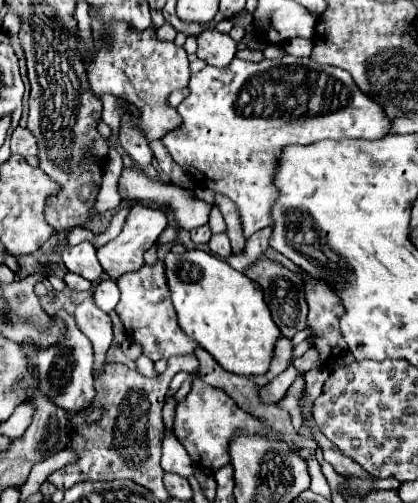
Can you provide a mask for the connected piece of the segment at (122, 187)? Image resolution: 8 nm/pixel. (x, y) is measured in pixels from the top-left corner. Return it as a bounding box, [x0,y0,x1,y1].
[118,167,212,231]

